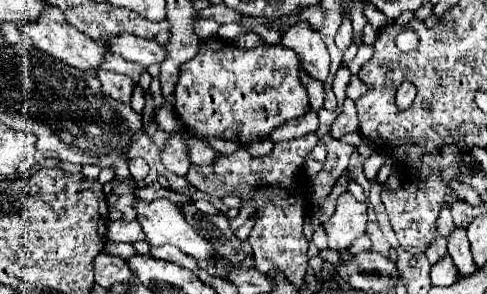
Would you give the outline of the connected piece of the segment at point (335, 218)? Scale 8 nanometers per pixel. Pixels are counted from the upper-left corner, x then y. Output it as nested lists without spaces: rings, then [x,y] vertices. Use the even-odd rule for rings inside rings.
[[[343,193],[337,199],[335,213],[327,223],[323,223],[323,227],[329,237],[329,249],[345,251],[353,239],[365,235],[367,205],[359,203],[351,193]]]

